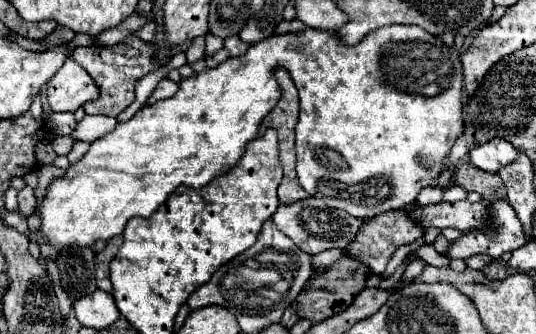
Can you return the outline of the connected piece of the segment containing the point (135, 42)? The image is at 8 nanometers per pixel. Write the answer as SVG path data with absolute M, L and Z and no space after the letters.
M130 35L128 39L124 39L122 43L112 45L112 47L76 47L74 59L88 71L88 75L94 79L94 83L100 89L98 99L88 101L84 105L84 111L90 115L102 113L102 115L110 115L110 117L120 115L134 101L134 97L132 97L134 83L140 77L144 77L160 67L158 59L156 59L156 47L152 43L142 41L136 35Z

